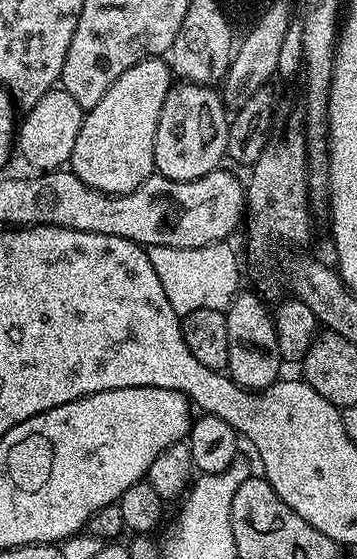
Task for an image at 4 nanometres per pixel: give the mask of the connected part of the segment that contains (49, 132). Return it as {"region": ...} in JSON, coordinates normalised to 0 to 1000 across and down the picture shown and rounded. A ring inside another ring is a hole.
{"region":[[[171,156],[151,157],[123,170],[70,200],[73,209],[53,218],[45,234],[45,267],[56,270],[70,288],[95,299],[92,304],[126,309],[132,306],[176,301],[199,281],[202,265],[213,256],[213,243],[224,238],[224,224],[232,220],[238,197],[230,195],[213,177]]]}

